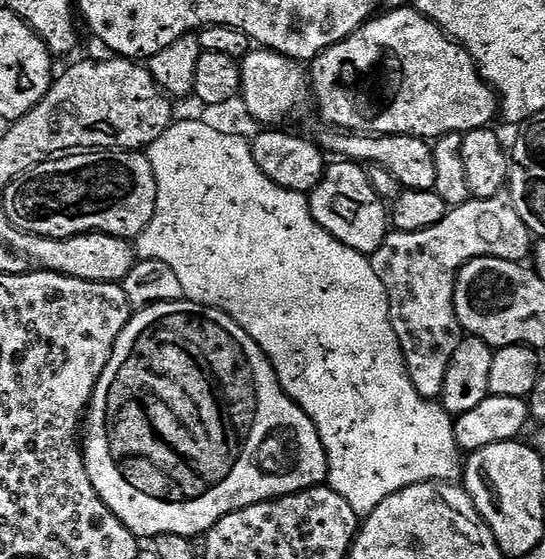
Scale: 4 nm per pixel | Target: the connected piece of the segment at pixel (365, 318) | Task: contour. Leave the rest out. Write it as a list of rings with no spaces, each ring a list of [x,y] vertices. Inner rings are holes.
[[[177,119],[167,131],[163,131],[163,135],[159,135],[159,139],[155,139],[155,143],[149,145],[147,156],[151,163],[151,171],[155,171],[157,202],[151,223],[135,239],[136,256],[143,261],[167,263],[167,267],[175,271],[188,300],[194,301],[196,305],[222,309],[227,316],[235,319],[235,323],[239,323],[239,327],[243,327],[243,331],[247,331],[247,335],[251,335],[251,339],[255,339],[257,346],[273,362],[273,369],[277,372],[277,378],[285,388],[285,393],[292,401],[296,401],[298,407],[317,425],[329,460],[328,488],[343,495],[343,499],[351,503],[351,507],[358,515],[367,515],[375,511],[375,507],[379,507],[383,499],[415,483],[456,482],[463,473],[463,453],[457,443],[454,418],[444,411],[439,411],[438,402],[422,395],[417,390],[417,384],[411,379],[409,368],[405,366],[405,352],[402,351],[399,339],[395,335],[395,327],[391,327],[387,291],[383,291],[383,283],[379,283],[379,275],[375,275],[372,260],[366,254],[339,243],[335,235],[331,235],[323,228],[313,217],[306,194],[287,191],[271,179],[267,179],[267,175],[259,171],[259,163],[255,163],[252,144],[233,133],[224,133],[223,130],[216,129],[205,121]]]

